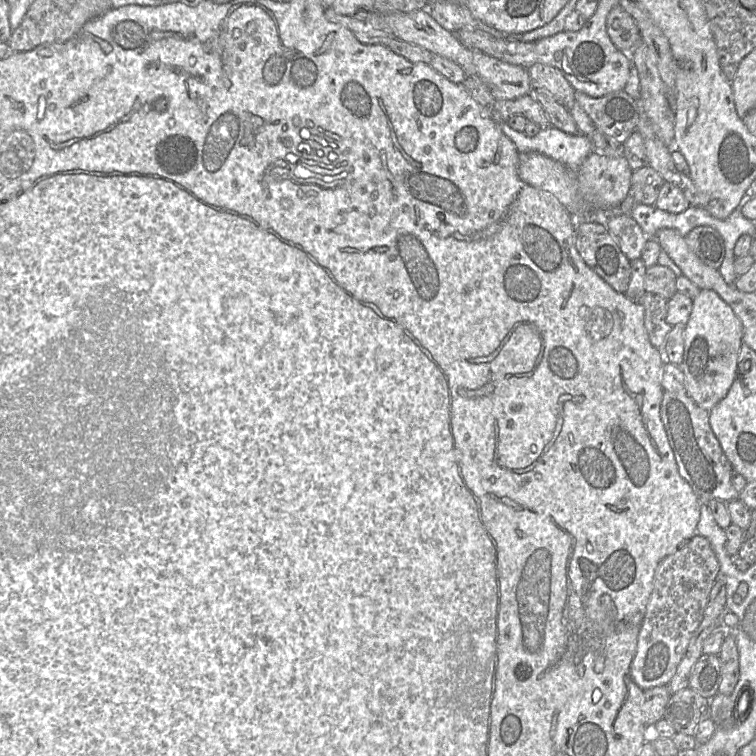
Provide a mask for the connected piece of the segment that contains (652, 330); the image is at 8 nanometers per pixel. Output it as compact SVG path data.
M646 292L639 301L644 307L644 325L651 345L662 350L672 326L666 322L667 301L658 294Z

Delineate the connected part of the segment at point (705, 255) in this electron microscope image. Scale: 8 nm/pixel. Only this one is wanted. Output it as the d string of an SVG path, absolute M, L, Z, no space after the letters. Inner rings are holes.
M697 226L685 237L689 248L706 265L719 269L725 256L721 234L710 226Z

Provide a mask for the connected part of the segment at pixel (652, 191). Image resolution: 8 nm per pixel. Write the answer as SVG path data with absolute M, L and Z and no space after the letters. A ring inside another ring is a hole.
M647 165L632 172L632 195L636 204L655 205L658 194L665 180L651 166Z

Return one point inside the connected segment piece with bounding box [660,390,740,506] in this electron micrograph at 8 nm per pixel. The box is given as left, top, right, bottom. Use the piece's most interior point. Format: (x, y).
(701, 462)

